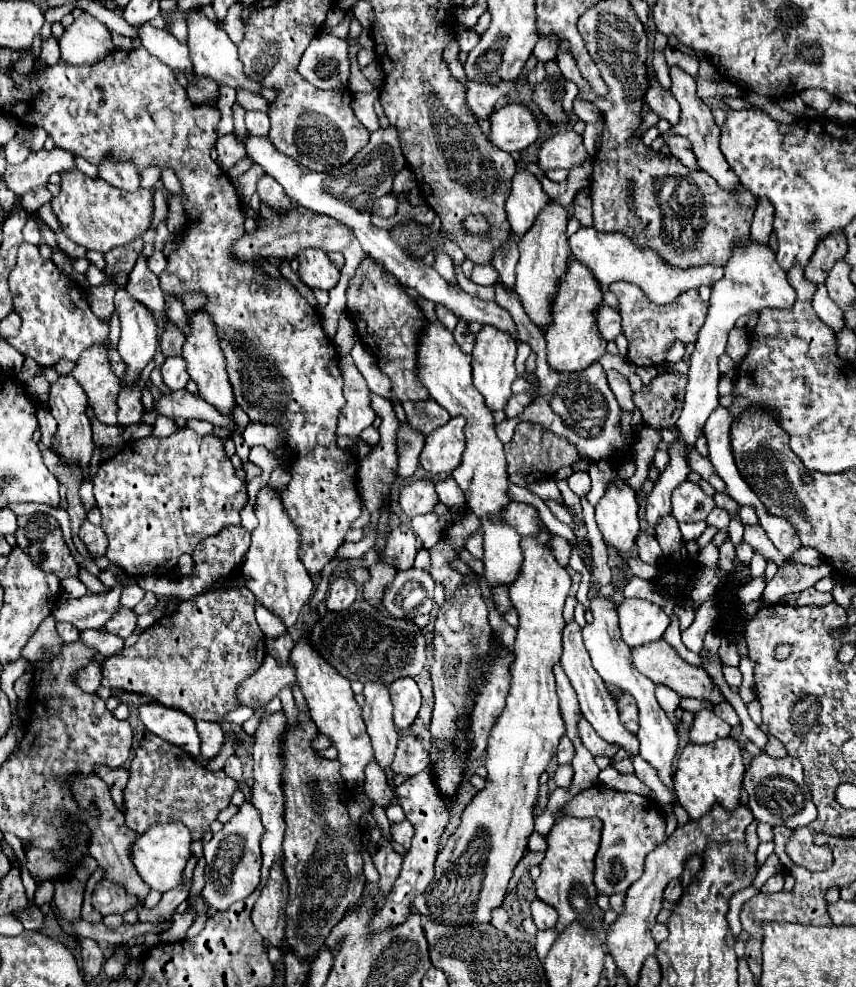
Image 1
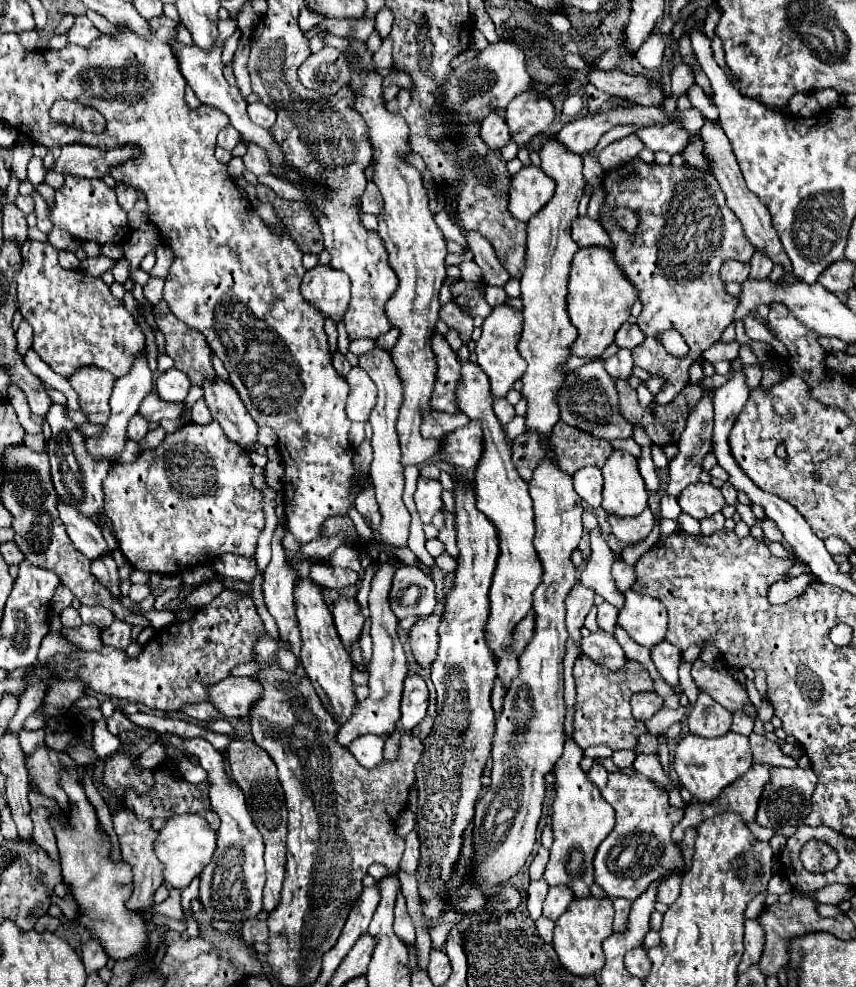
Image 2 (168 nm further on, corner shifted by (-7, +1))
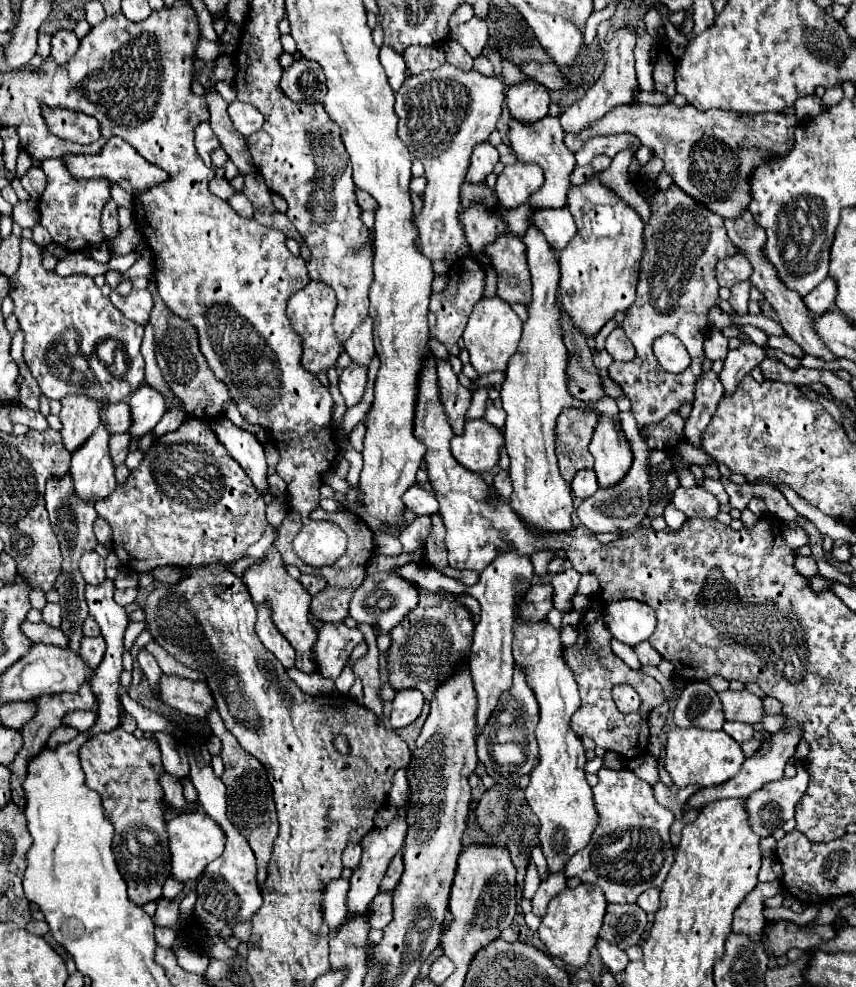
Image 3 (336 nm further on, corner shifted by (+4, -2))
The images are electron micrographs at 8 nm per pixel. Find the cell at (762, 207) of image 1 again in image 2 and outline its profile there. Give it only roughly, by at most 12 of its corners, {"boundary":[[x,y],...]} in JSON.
{"boundary":[[763,252],[751,258],[753,280],[765,280],[773,270],[771,260]]}

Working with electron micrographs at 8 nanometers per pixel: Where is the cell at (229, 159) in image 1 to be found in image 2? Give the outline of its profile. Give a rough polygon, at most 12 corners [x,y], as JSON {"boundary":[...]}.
{"boundary":[[233,126],[217,134],[217,146],[233,150],[239,132]]}

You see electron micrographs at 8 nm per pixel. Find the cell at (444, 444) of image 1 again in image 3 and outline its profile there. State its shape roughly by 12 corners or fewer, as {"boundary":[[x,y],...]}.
{"boundary":[[486,419],[466,421],[450,451],[476,473],[498,463],[502,431]]}

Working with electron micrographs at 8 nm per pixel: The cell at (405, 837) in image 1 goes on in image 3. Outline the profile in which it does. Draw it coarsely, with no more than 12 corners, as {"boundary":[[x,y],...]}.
{"boundary":[[402,851],[388,865],[380,891],[392,891],[402,877]]}

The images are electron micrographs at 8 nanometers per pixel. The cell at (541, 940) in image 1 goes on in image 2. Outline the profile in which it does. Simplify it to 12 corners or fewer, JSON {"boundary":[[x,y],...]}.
{"boundary":[[545,916],[535,922],[539,936],[547,944],[553,940],[555,922]]}

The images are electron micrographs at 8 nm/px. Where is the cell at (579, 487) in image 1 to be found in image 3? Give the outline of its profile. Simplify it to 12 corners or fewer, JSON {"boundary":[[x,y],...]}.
{"boundary":[[582,469],[572,479],[572,493],[588,499],[598,491],[596,473]]}

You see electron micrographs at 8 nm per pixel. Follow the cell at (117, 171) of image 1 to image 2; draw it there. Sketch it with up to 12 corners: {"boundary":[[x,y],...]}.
{"boundary":[[117,184],[117,202],[125,212],[137,202],[135,188]]}

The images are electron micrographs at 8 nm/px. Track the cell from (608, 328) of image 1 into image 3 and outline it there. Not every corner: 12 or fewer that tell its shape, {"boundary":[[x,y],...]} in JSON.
{"boundary":[[616,327],[606,337],[606,351],[614,361],[630,361],[634,347]]}

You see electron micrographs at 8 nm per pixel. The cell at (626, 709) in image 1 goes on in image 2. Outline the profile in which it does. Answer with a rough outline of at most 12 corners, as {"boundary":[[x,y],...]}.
{"boundary":[[657,692],[631,696],[633,716],[645,722],[665,708]]}

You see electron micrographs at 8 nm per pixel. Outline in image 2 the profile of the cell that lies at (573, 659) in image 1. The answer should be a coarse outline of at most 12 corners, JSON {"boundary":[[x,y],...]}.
{"boundary":[[579,582],[567,594],[567,630],[581,644],[579,630],[593,608],[595,592]]}

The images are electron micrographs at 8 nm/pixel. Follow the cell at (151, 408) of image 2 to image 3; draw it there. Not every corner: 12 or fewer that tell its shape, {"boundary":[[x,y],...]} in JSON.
{"boundary":[[126,401],[108,405],[100,417],[112,433],[132,425]]}

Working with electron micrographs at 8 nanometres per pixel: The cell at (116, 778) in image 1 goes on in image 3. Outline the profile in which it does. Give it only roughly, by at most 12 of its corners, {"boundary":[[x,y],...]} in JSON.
{"boundary":[[60,725],[50,737],[48,747],[56,749],[76,737],[74,727]]}

